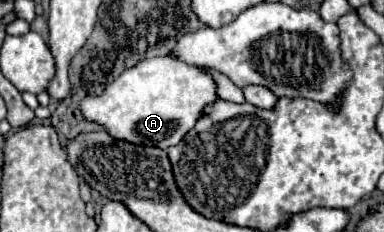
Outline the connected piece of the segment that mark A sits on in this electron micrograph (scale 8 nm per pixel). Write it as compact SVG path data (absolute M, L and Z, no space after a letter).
M159 56L127 68L99 96L85 96L79 102L79 110L87 122L97 122L115 140L141 146L155 144L165 150L179 144L201 116L203 106L215 100L215 82L203 68L181 64L171 56Z

